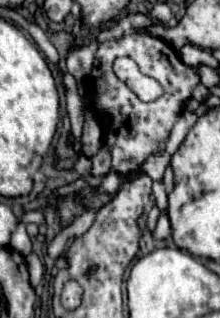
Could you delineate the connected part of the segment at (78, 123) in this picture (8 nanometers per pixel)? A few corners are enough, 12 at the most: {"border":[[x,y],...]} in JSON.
{"border":[[71,73],[63,75],[67,89],[67,115],[75,139],[81,147],[85,105],[77,93],[77,81]]}

